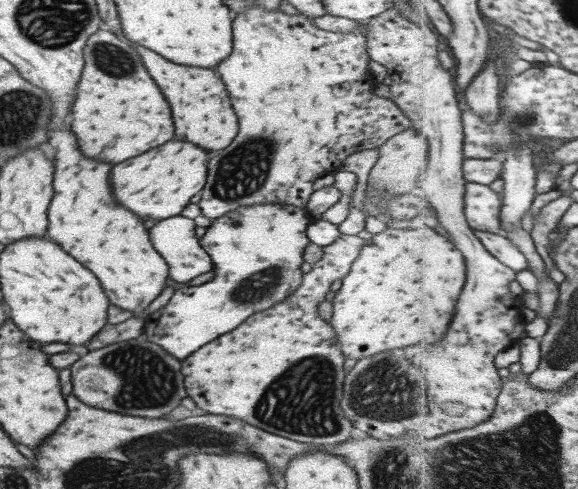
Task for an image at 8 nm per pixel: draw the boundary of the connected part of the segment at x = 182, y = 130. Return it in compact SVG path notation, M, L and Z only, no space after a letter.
M130 43L134 51L140 55L148 75L160 87L164 99L170 105L172 121L174 121L174 139L190 141L206 151L224 149L236 135L236 115L228 103L225 85L214 69L205 67L190 67L170 63L156 55L154 51L146 51Z

